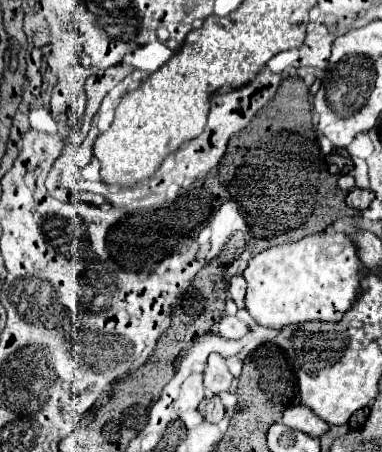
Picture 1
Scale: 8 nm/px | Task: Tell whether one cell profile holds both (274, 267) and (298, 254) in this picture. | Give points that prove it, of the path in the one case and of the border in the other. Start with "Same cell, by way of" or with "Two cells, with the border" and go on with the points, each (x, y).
Same cell, by way of (286, 263)

